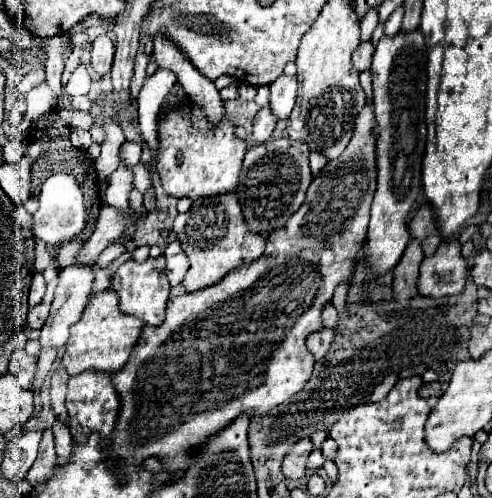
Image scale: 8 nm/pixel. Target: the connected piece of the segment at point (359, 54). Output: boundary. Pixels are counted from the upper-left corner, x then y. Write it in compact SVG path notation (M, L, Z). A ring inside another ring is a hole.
M372 40L360 42L358 50L354 50L354 54L352 54L352 62L354 62L354 68L356 68L358 72L370 68L370 62L372 62L372 54L374 54L374 50L376 50L376 48L374 48Z

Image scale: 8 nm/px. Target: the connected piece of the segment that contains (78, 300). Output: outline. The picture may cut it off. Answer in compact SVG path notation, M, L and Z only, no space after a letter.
M75 264L60 270L58 278L52 310L40 334L40 344L50 348L62 348L68 342L70 326L78 322L88 304L94 284L94 268Z

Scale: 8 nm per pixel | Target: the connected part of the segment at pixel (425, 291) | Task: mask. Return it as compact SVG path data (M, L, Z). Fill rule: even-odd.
M446 240L444 246L434 254L424 258L420 266L418 292L422 296L452 296L460 294L466 284L468 268L466 260L460 254L458 240Z

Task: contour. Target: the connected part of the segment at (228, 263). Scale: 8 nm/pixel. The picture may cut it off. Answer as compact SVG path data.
M236 194L194 200L192 208L186 214L176 216L174 232L190 258L190 270L182 282L188 292L208 288L220 282L220 278L224 278L232 268L258 260L264 254L266 246L264 236L246 230L246 222L242 218L242 208Z

